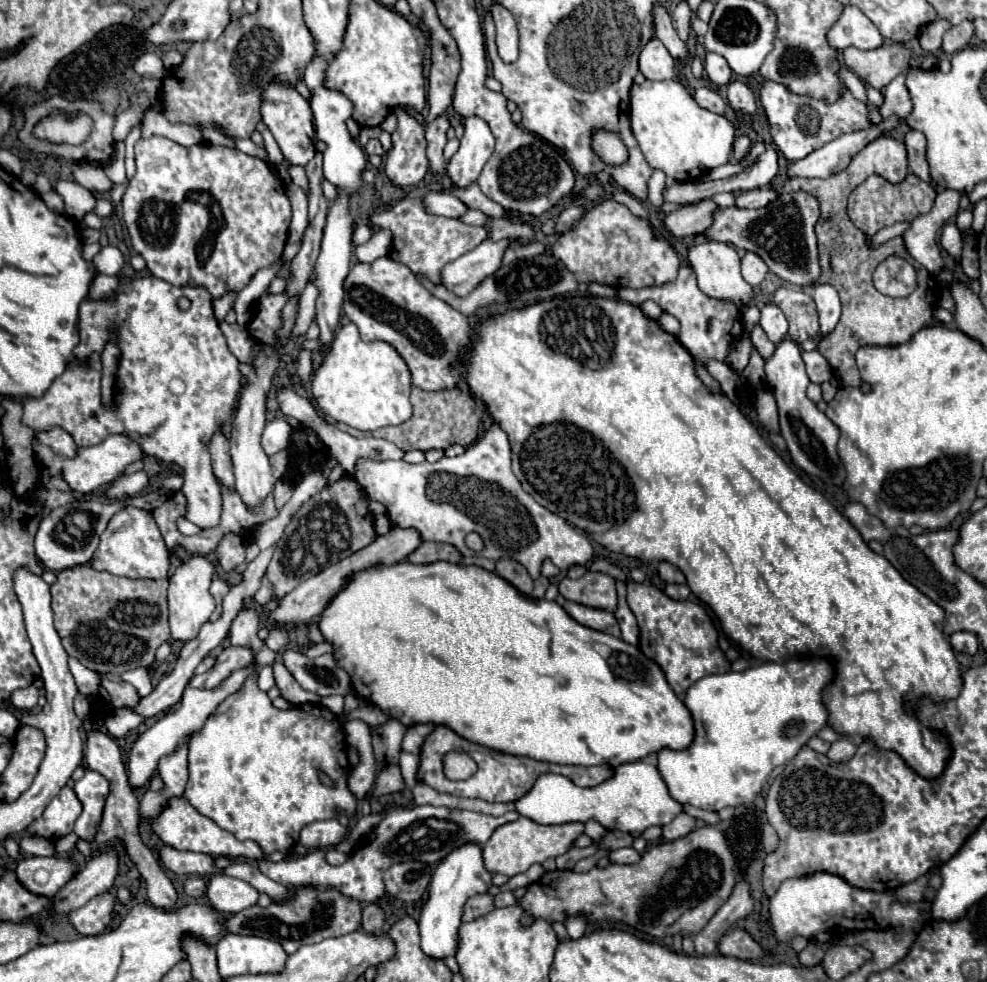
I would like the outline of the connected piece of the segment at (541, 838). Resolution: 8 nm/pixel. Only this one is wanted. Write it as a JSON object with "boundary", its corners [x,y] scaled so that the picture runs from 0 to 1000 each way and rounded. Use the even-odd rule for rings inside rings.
{"boundary":[[[526,832],[520,838],[504,842],[497,854],[489,860],[489,877],[495,889],[510,889],[520,893],[532,889],[540,879],[550,879],[556,873],[570,871],[576,867],[579,858],[591,848],[591,838],[572,838],[572,840],[546,840],[534,832]]]}

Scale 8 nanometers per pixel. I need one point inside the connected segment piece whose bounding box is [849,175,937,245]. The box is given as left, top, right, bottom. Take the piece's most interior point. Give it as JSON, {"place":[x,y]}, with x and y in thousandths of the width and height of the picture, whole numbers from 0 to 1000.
{"place":[887,208]}

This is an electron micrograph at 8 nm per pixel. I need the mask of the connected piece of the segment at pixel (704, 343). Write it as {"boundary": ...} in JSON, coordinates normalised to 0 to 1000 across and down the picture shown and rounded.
{"boundary":[[[692,270],[688,274],[686,284],[680,286],[680,288],[662,290],[662,292],[649,292],[649,294],[625,294],[625,302],[631,304],[631,307],[637,307],[641,311],[649,311],[651,307],[660,304],[674,319],[680,319],[682,323],[686,323],[688,329],[690,329],[690,337],[688,337],[690,351],[712,374],[720,366],[737,370],[737,362],[739,362],[741,349],[745,347],[745,341],[743,339],[753,339],[753,323],[751,323],[751,317],[745,311],[741,311],[741,309],[733,309],[733,307],[720,304],[714,298],[710,298],[708,292],[706,292],[704,278],[696,270]]]}

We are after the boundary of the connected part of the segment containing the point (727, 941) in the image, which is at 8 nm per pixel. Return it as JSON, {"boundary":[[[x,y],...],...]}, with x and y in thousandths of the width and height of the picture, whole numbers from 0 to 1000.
{"boundary":[[[743,946],[737,952],[733,952],[728,960],[728,968],[733,973],[741,973],[747,977],[767,977],[773,973],[771,964],[761,956],[761,952],[751,946]]]}

